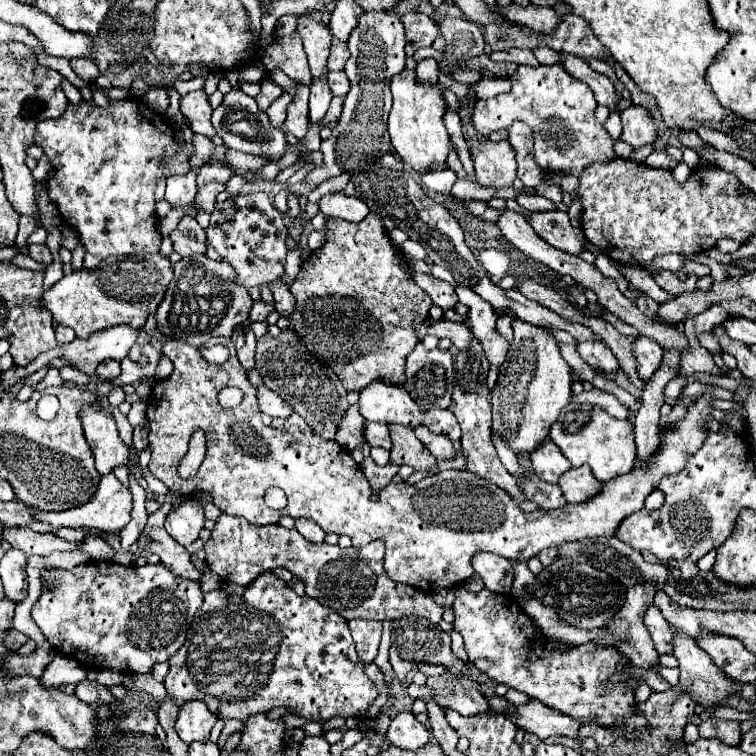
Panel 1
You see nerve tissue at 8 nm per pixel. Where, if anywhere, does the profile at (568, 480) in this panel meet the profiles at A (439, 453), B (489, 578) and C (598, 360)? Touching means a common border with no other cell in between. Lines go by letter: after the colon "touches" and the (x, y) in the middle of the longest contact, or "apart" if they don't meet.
A: apart
B: apart
C: apart

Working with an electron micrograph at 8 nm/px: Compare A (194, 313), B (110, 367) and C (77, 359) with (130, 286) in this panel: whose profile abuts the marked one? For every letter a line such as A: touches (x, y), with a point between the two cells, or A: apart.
A: touches (166, 288)
B: apart
C: touches (107, 328)

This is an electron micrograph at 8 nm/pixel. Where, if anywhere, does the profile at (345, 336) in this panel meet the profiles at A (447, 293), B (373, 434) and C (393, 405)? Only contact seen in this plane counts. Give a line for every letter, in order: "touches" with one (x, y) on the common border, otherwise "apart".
A: touches (420, 287)
B: apart
C: touches (381, 380)

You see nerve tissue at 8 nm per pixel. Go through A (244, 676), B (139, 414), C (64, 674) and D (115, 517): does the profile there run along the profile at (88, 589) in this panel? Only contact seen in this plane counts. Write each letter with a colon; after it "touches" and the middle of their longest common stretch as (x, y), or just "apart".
A: touches (188, 627)
B: apart
C: touches (74, 658)
D: apart

